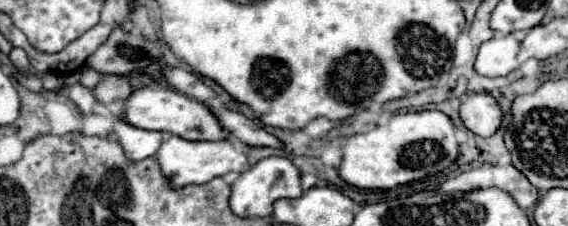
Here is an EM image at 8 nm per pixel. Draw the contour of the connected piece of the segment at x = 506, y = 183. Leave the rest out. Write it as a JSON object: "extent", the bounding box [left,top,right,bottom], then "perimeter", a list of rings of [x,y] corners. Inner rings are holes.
{"extent":[437,165,539,209],"perimeter":[[[485,165],[477,169],[469,169],[457,177],[451,177],[443,181],[437,191],[449,193],[449,191],[473,191],[473,189],[485,189],[485,187],[499,187],[507,191],[521,209],[529,209],[537,203],[539,191],[517,171],[513,165]]]}

